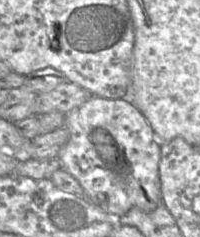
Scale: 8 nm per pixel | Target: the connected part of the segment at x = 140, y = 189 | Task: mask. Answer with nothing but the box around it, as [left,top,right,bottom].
[57,96,162,216]

